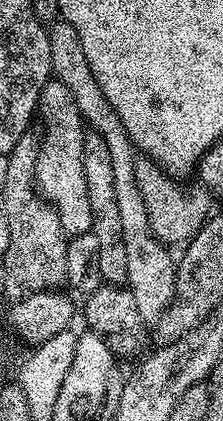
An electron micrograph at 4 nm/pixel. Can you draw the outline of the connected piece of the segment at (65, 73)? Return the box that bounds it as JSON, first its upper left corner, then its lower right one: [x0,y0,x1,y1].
[48,18,177,326]

